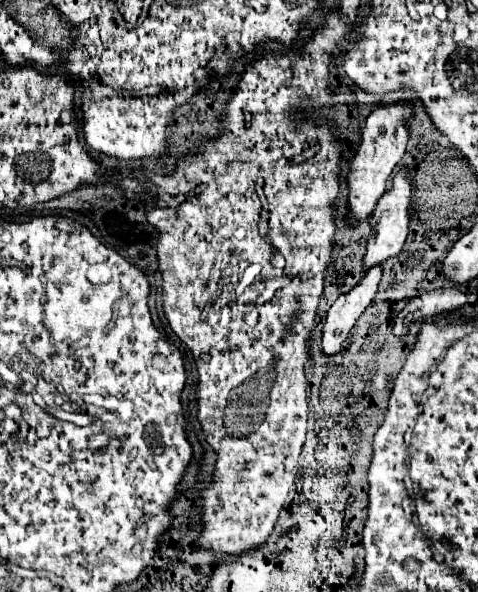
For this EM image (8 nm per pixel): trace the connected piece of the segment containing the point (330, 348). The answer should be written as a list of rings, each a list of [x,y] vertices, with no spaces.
[[[373,265],[371,269],[367,269],[367,273],[363,273],[359,283],[351,291],[343,293],[331,305],[323,327],[323,351],[327,355],[337,353],[341,349],[341,343],[345,341],[347,333],[361,317],[361,313],[367,309],[367,305],[373,301],[381,275],[383,275],[383,267]]]

